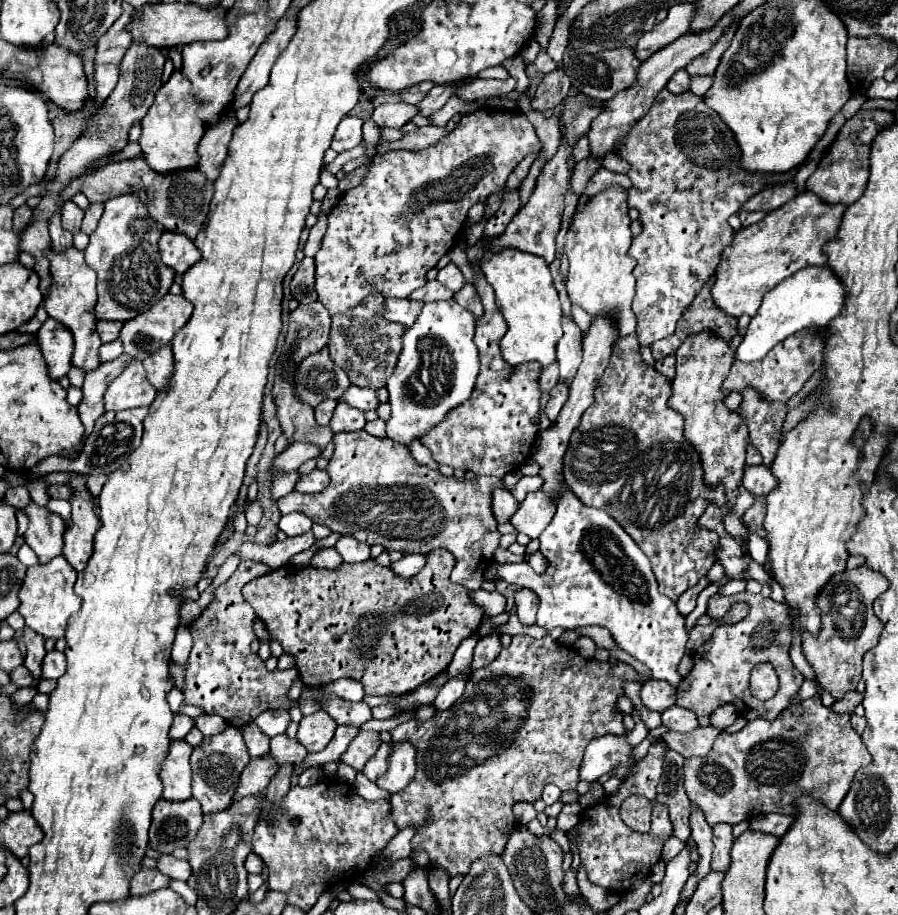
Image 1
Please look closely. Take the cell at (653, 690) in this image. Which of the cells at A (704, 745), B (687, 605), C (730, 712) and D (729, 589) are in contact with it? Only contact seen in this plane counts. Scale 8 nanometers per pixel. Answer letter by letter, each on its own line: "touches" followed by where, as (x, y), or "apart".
A: apart
B: apart
C: apart
D: apart

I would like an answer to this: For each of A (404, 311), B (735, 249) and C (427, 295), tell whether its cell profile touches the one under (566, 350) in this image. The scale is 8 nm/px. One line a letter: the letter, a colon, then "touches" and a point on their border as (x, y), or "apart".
A: apart
B: apart
C: apart

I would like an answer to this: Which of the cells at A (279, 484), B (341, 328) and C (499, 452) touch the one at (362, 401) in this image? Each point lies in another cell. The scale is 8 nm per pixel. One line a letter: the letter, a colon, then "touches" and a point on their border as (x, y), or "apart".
A: apart
B: touches (363, 386)
C: apart

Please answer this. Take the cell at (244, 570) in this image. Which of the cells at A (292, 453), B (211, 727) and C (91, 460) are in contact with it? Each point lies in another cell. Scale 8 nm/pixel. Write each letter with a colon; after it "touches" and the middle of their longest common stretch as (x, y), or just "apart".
A: apart
B: touches (218, 715)
C: apart

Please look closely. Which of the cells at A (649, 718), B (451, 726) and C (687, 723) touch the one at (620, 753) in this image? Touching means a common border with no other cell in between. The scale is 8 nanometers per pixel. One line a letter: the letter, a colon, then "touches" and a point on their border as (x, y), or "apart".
A: apart
B: touches (587, 745)
C: apart

